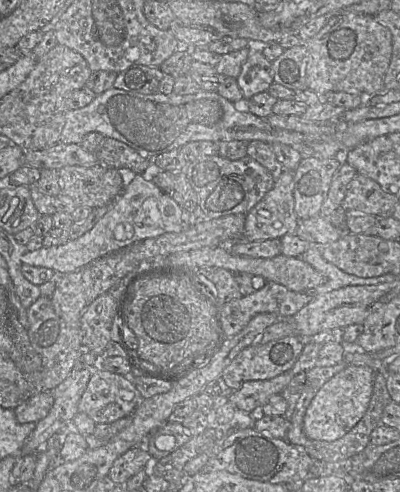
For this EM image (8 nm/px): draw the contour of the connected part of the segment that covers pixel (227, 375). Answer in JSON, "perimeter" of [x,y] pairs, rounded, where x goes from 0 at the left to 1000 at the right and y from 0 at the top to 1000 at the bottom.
{"perimeter":[[[723,681],[663,699],[638,697],[608,711],[555,754],[555,768],[585,793],[598,791],[615,774],[665,772],[685,768],[725,752],[763,701],[763,691],[743,681]]]}

